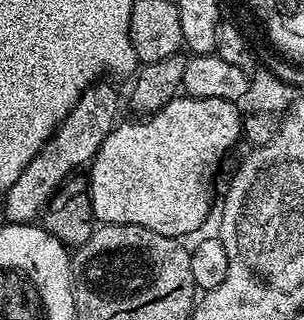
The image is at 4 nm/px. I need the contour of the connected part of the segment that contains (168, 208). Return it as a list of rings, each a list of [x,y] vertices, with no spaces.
[[[181,94],[153,115],[134,119],[134,124],[118,123],[113,132],[107,134],[103,146],[99,146],[87,172],[96,219],[101,224],[143,226],[155,230],[155,234],[174,238],[186,238],[199,231],[209,216],[209,175],[243,136],[243,116],[237,113],[237,108],[232,100]]]

